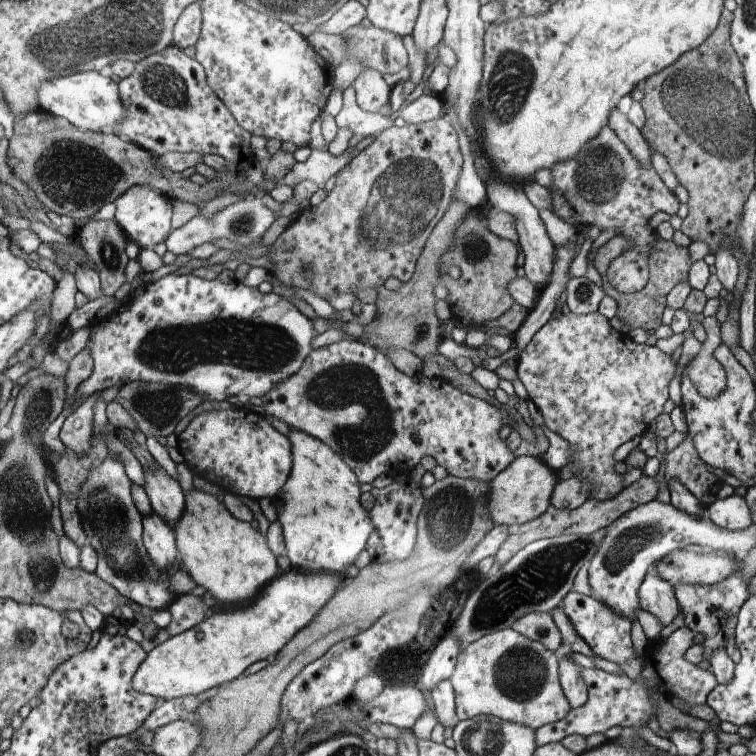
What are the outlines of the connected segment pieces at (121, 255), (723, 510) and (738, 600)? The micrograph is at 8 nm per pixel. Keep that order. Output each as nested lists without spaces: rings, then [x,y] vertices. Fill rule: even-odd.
[[[91,219],[79,228],[79,243],[101,276],[102,292],[112,297],[127,282],[125,268],[129,256],[125,252],[128,242],[125,232],[116,219]]]
[[[735,494],[723,499],[715,498],[704,507],[704,516],[721,530],[731,532],[741,532],[753,523],[746,499]]]
[[[732,573],[725,580],[713,585],[678,584],[674,586],[684,616],[684,625],[691,628],[691,632],[694,634],[703,635],[702,660],[709,662],[709,658],[715,650],[725,650],[727,639],[734,636],[739,609],[750,597],[747,591],[750,580],[751,577],[745,580],[742,573],[740,576],[737,573]]]

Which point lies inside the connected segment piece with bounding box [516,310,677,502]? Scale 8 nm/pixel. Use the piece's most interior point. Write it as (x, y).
(597, 389)

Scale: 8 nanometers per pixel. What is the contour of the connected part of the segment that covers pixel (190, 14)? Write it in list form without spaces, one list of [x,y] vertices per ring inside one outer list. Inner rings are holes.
[[[202,3],[188,6],[174,28],[174,45],[181,50],[195,47],[203,28]]]

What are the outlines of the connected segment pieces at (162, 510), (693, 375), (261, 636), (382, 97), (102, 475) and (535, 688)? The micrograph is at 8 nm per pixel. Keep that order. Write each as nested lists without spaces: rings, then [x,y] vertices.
[[[155,466],[155,472],[147,473],[145,490],[149,495],[153,512],[167,522],[167,526],[173,526],[177,531],[179,522],[186,513],[186,496],[179,486],[178,480],[174,480],[161,466]]]
[[[713,314],[706,315],[701,324],[705,331],[705,340],[700,343],[698,353],[683,368],[682,376],[689,376],[694,389],[703,398],[715,398],[726,388],[726,371],[714,357],[714,350],[722,344],[719,324]]]
[[[290,567],[287,572],[282,572],[279,576],[271,581],[269,585],[262,591],[262,594],[255,598],[255,602],[251,602],[246,608],[239,608],[237,610],[212,613],[203,622],[200,622],[197,626],[190,628],[188,631],[182,632],[181,634],[175,634],[171,638],[167,639],[163,643],[155,646],[152,650],[147,653],[146,661],[139,667],[138,673],[135,674],[134,687],[135,690],[143,692],[147,695],[157,696],[157,698],[163,698],[166,700],[173,700],[174,698],[186,697],[187,695],[201,695],[205,692],[212,691],[215,687],[221,685],[227,685],[236,678],[239,678],[251,664],[265,660],[269,654],[279,654],[281,649],[300,631],[306,626],[309,626],[311,622],[319,616],[321,609],[338,593],[338,590],[344,586],[347,582],[347,576],[343,574],[337,574],[337,572],[307,572],[307,570],[299,570],[299,568]]]
[[[375,68],[363,70],[352,84],[355,91],[355,100],[362,110],[379,113],[379,110],[389,102],[393,86],[389,86],[381,72]]]
[[[108,452],[105,462],[93,468],[89,482],[85,482],[81,490],[81,496],[74,500],[75,506],[83,518],[88,542],[99,552],[96,573],[141,607],[171,610],[178,597],[191,594],[197,582],[185,570],[180,559],[165,572],[155,564],[155,558],[151,558],[143,540],[144,518],[135,504],[133,488],[134,482],[127,474],[125,462],[117,454]]]
[[[513,627],[468,644],[457,662],[450,681],[455,689],[456,709],[461,721],[485,715],[538,729],[562,721],[572,710],[560,681],[556,652]]]

